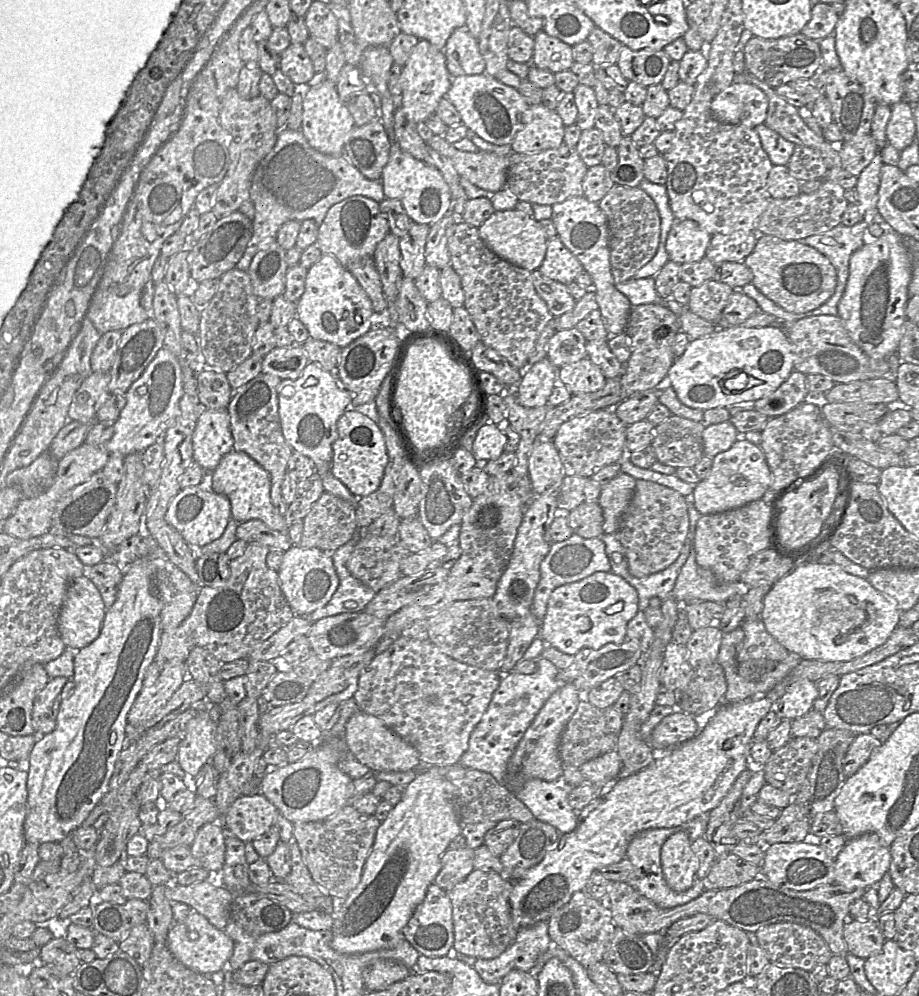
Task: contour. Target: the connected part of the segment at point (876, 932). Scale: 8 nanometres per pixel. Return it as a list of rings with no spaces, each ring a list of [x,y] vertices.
[[[849,918],[844,924],[843,938],[848,952],[863,959],[879,953],[886,941],[876,918]]]

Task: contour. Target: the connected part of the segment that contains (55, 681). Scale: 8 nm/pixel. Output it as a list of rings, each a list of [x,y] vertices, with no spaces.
[[[50,678],[36,695],[32,709],[32,723],[36,735],[46,735],[54,730],[57,724],[61,694],[68,678]]]

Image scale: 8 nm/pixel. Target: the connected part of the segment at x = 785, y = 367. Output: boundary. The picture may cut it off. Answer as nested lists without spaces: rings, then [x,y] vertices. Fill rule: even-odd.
[[[718,327],[712,334],[691,340],[685,352],[671,365],[667,381],[678,399],[686,406],[701,410],[754,403],[774,392],[790,376],[793,368],[793,346],[788,336],[776,327]],[[748,378],[747,384],[743,383]]]

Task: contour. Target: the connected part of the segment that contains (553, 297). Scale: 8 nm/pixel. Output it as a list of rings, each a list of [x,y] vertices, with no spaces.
[[[539,270],[531,272],[531,279],[536,293],[546,303],[547,308],[553,317],[561,316],[575,306],[576,300],[569,293],[567,285],[545,277]]]

